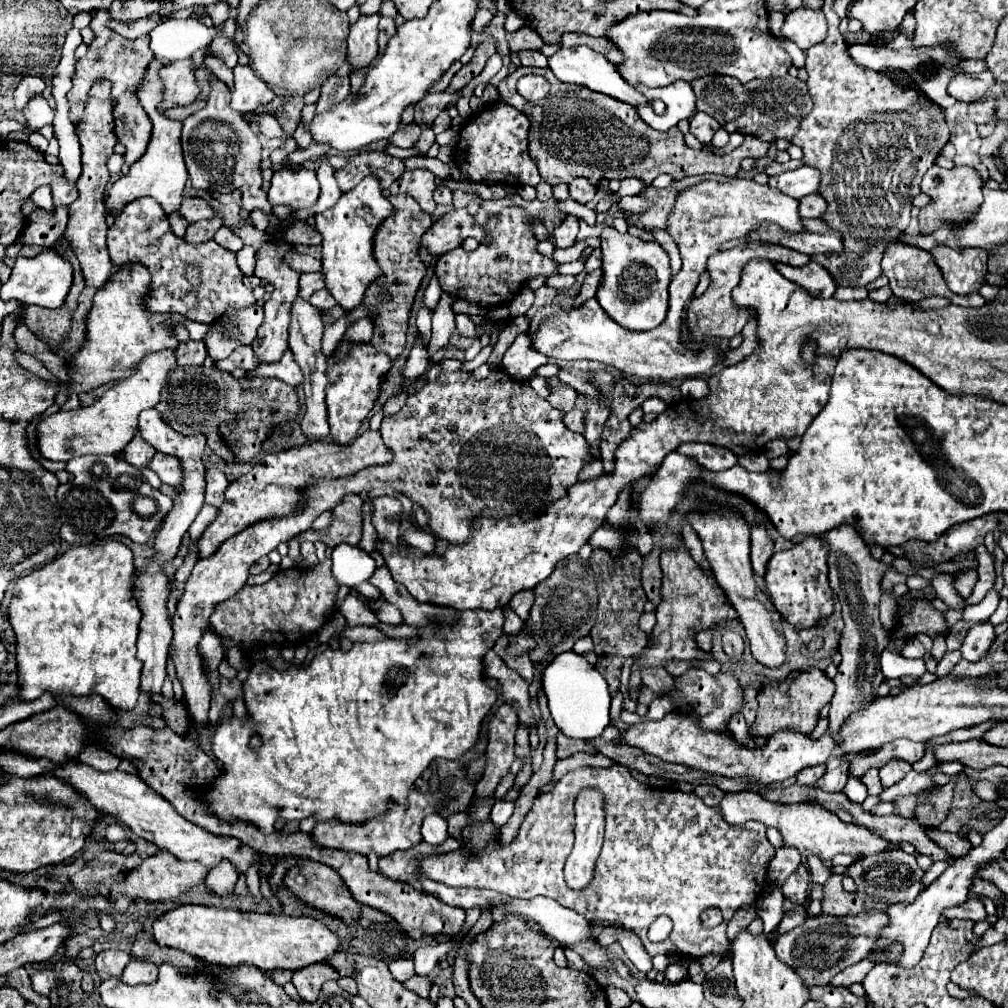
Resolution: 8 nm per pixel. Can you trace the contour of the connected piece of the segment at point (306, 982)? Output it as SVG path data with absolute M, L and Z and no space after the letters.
M312 964L294 972L294 986L304 1000L316 1000L326 980L338 980L338 972L328 964Z

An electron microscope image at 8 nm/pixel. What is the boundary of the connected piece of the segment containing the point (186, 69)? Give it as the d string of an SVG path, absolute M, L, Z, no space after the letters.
M190 58L166 64L160 70L160 76L162 76L164 84L166 84L164 100L158 106L160 112L164 112L166 108L172 108L172 106L186 106L186 104L196 100L200 88L196 86L194 72L190 68Z

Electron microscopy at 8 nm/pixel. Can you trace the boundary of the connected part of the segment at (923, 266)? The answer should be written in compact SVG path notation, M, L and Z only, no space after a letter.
M892 240L884 250L882 274L888 276L894 296L898 296L906 302L918 302L922 298L930 298L930 296L942 296L942 298L948 298L950 302L956 298L954 292L948 292L944 276L940 272L938 264L932 260L930 252L914 248L914 246L906 246L906 244L896 242L896 240Z

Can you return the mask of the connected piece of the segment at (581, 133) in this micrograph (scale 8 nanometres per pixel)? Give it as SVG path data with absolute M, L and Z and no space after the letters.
M520 68L498 84L498 92L504 102L522 110L530 118L530 154L538 164L540 176L552 186L560 182L570 184L578 176L586 176L594 184L598 184L602 178L638 178L646 186L650 186L660 174L668 174L674 180L698 174L722 174L732 178L738 174L740 162L744 158L764 158L772 146L770 142L756 140L756 136L744 136L742 146L724 156L716 156L710 150L692 150L686 146L684 134L678 128L672 128L670 132L656 132L654 128L648 128L644 120L640 120L636 108L630 104L612 100L612 96L596 94L582 86L564 84L556 80L550 68L526 72L538 72L550 82L550 92L546 98L530 106L520 106L520 94L516 90Z

